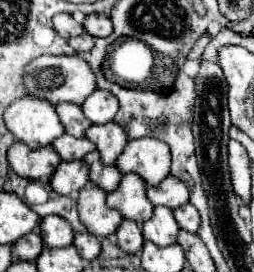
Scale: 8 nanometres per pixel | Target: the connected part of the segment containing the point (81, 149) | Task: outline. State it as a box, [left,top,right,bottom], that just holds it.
[51,134,95,162]

